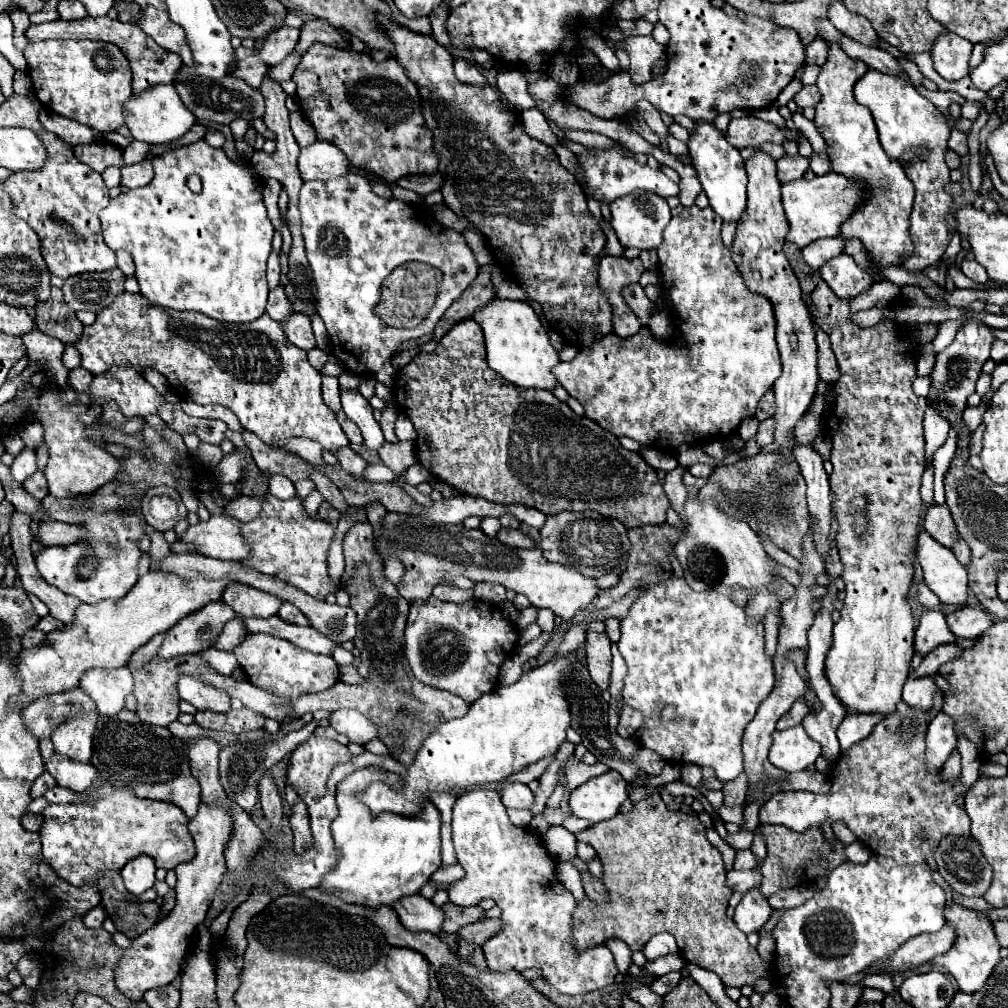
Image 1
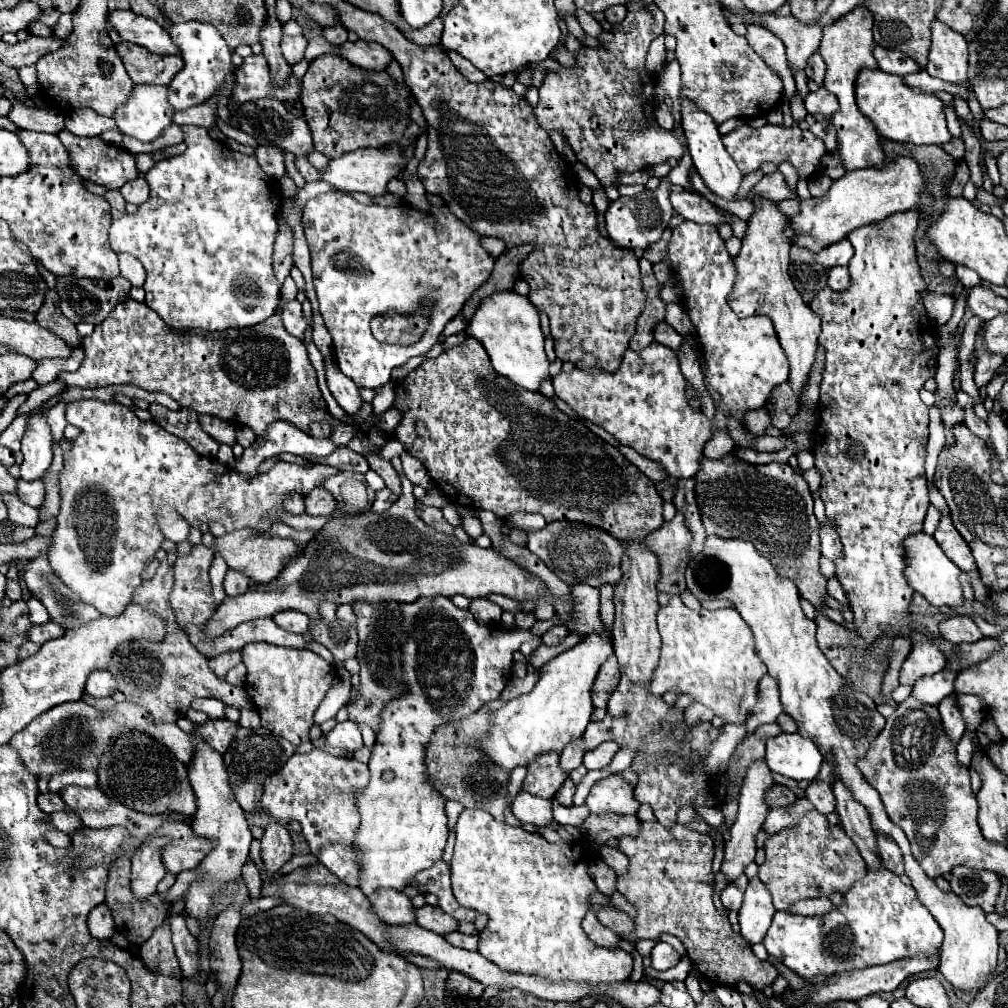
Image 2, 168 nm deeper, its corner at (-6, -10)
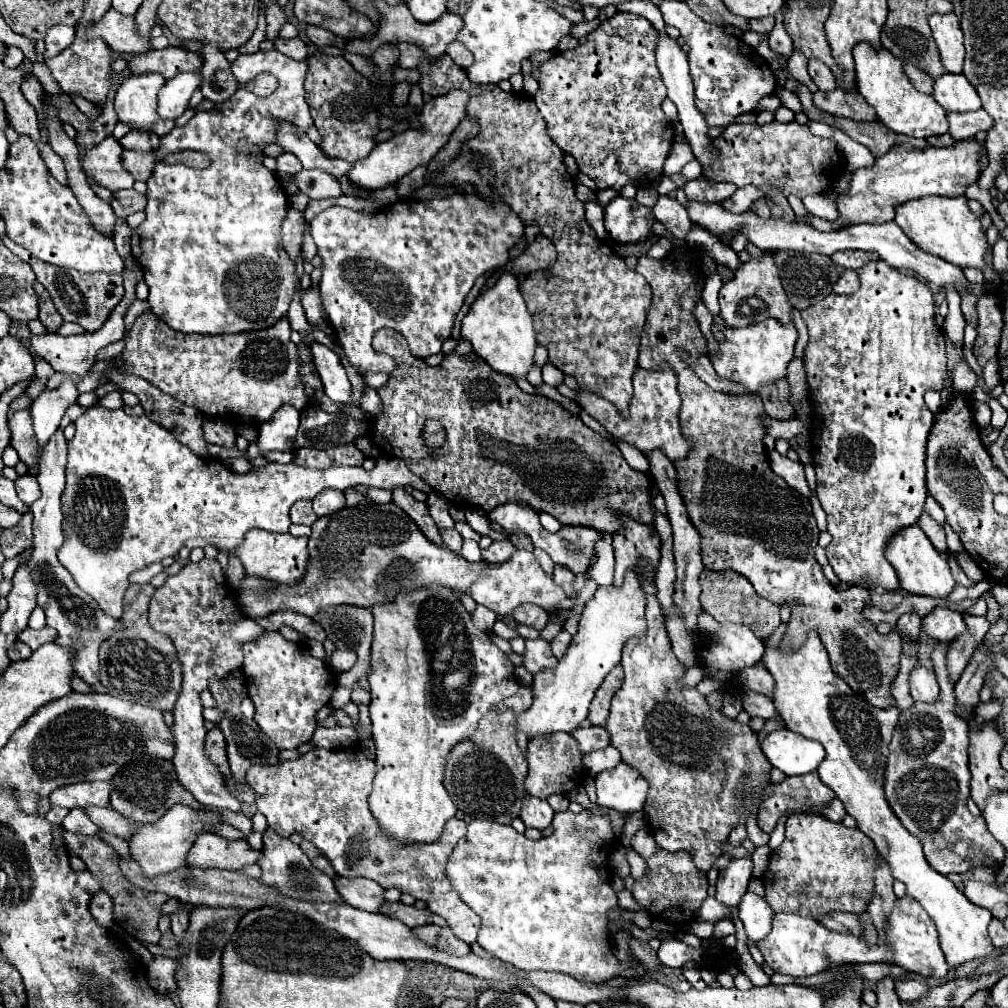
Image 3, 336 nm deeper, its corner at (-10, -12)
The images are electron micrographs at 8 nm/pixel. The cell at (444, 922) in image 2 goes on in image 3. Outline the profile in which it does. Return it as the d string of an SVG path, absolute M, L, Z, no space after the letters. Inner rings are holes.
M386 902L382 906L382 914L390 916L390 918L396 918L400 922L404 922L406 926L410 928L418 928L418 926L426 926L430 924L430 916L432 912L428 908L416 908L416 906L406 906L402 902Z

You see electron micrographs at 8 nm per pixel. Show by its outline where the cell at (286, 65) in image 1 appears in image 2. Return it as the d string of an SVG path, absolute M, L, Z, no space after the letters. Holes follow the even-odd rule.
M314 34L310 40L308 40L308 48L306 48L306 60L310 62L310 60L314 60L314 58L318 58L318 56L322 56L322 54L338 54L338 48L334 48L330 42L326 42L324 38L322 38L322 34Z

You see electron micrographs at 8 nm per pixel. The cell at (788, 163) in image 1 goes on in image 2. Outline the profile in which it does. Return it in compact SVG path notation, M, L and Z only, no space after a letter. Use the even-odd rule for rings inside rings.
M774 172L770 176L764 176L746 196L748 200L754 200L754 198L764 198L764 200L774 200L774 202L780 202L780 200L786 200L786 198L794 198L794 194L788 190L784 178L780 172Z

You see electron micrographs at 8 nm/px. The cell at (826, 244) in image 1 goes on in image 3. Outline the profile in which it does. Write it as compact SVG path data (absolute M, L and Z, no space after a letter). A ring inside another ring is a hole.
M842 250L830 256L834 260L834 264L840 264L844 268L852 268L858 270L862 264L870 262L870 260L878 260L878 256L874 256L874 252L858 252L858 250Z

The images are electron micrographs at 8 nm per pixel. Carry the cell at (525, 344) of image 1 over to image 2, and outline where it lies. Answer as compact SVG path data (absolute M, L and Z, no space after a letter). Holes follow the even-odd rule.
M514 290L494 292L492 296L484 298L474 312L472 320L468 322L466 334L476 338L490 356L494 370L514 384L536 392L540 388L542 378L548 374L548 358L544 354L544 336L540 328L538 310L530 304L526 296L516 294Z

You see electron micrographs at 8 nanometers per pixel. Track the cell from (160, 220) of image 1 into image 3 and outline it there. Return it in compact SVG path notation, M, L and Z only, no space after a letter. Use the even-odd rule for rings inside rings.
M278 50L238 56L238 60L232 62L232 72L240 82L236 94L224 104L218 104L216 112L198 112L188 124L162 136L156 152L160 158L170 150L198 150L210 158L208 170L194 170L184 164L156 164L152 178L146 182L146 220L132 230L132 256L144 268L144 280L150 288L150 310L170 328L186 334L252 332L272 326L286 314L298 282L294 264L286 256L280 236L280 222L290 206L280 180L262 164L260 156L262 148L276 140L276 120L290 120L302 130L308 130L312 124L310 108L304 98L306 70L306 62L296 62ZM262 72L270 72L278 78L278 88L266 98L246 88L246 84Z

